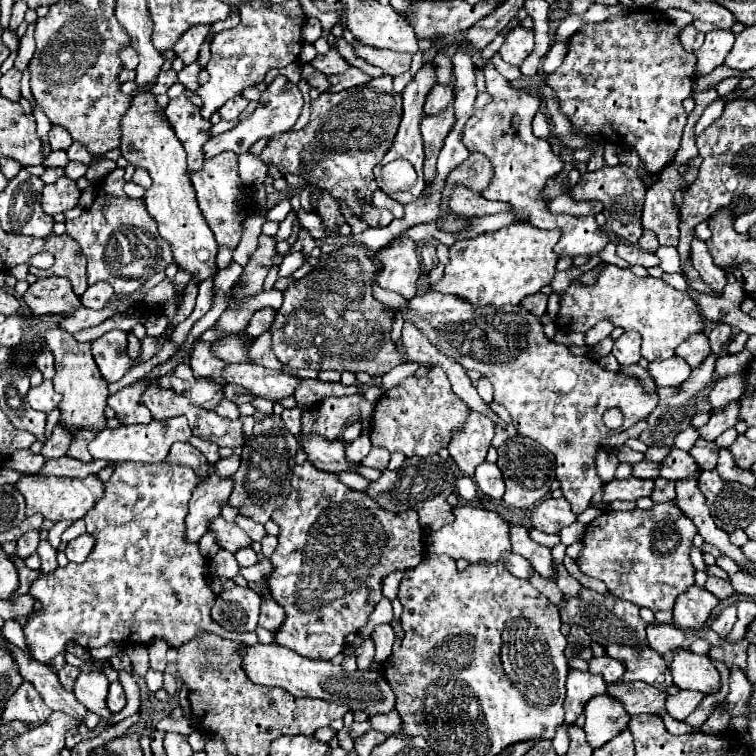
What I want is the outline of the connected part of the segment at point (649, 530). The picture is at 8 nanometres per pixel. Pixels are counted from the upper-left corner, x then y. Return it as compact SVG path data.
M673 502L655 504L651 510L603 510L587 524L581 538L583 550L575 562L583 574L603 580L617 598L653 612L671 610L677 596L695 584L695 568L689 560L695 534L695 524Z

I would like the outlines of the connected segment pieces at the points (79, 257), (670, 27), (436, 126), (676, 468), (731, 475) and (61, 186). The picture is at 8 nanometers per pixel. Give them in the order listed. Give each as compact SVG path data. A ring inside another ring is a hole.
M53 234L53 256L55 256L55 264L47 270L41 268L31 268L31 274L35 274L37 278L47 278L47 276L63 276L69 278L73 290L77 296L83 296L83 292L87 290L87 276L85 276L85 256L79 250L79 244L69 236L55 236Z
M643 8L643 10L637 10L637 12L629 14L629 16L619 16L619 18L613 18L613 20L599 22L599 24L583 24L571 36L569 52L567 52L563 64L553 74L549 74L547 84L551 88L555 88L555 96L559 98L559 110L563 110L563 114L567 114L567 118L571 118L571 126L575 126L575 130L583 130L583 134L599 134L605 140L613 142L613 144L623 144L627 148L633 148L633 150L637 150L639 158L647 164L647 168L651 172L661 172L675 158L675 152L679 148L681 134L683 134L683 128L685 128L685 122L687 122L687 114L685 114L681 102L687 96L691 96L693 78L695 78L695 56L687 54L683 50L683 44L679 40L679 28L673 22L669 22L669 18L663 12L653 10L653 8Z
M453 104L443 110L443 114L435 116L423 116L421 120L421 134L423 134L423 146L425 146L425 182L429 184L435 176L435 162L439 156L439 150L443 146L443 140L451 132L451 126L455 124L455 108Z
M671 448L671 452L663 458L661 468L659 468L659 476L667 478L667 480L681 480L681 478L689 478L693 474L699 474L701 468L697 466L697 462L691 458L689 452L683 452L679 448Z
M727 448L721 450L719 454L719 464L717 464L717 472L723 480L733 480L733 482L741 482L745 486L755 488L755 476L751 474L751 470L741 470L739 466L735 466L733 456Z
M61 176L55 184L43 186L43 194L41 194L43 212L53 216L53 214L65 212L69 208L75 208L79 194L81 194L81 190L75 186L75 182Z

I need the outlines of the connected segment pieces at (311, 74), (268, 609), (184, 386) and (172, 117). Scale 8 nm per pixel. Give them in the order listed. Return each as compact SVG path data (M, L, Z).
M305 64L305 66L303 66L303 72L301 72L301 78L303 78L311 88L315 88L315 90L319 90L319 92L329 92L329 82L327 82L327 78L325 78L321 72L317 72L313 66Z
M263 598L263 606L261 606L261 614L259 614L259 626L273 632L283 624L283 620L285 620L283 608L273 598Z
M179 364L171 374L157 380L163 388L173 388L177 394L185 396L193 406L213 410L223 398L223 390L215 380L209 378L195 378L191 366Z
M185 96L173 98L169 102L169 106L165 110L165 118L187 152L189 170L191 172L201 170L201 166L205 162L203 144L209 138L211 122L203 120L199 114L199 108L193 102L189 102L189 98L185 98Z

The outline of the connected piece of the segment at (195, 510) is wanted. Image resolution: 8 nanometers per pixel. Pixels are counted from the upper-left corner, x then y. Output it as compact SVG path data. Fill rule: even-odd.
M209 466L209 480L201 482L189 500L189 512L185 518L187 542L197 542L205 532L209 522L221 514L221 504L227 502L233 490L233 480L223 480L215 474L215 466Z

